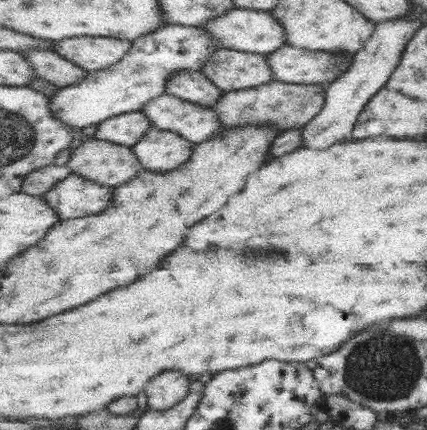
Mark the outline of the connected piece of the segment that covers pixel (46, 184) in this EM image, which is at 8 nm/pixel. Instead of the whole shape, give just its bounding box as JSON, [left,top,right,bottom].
[22,164,74,196]

